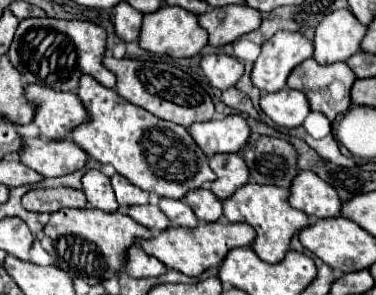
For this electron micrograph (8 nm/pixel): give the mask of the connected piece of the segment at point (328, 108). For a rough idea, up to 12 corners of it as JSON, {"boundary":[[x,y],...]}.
{"boundary":[[308,58],[288,76],[310,110],[328,120],[352,104],[356,80],[346,62]]}

